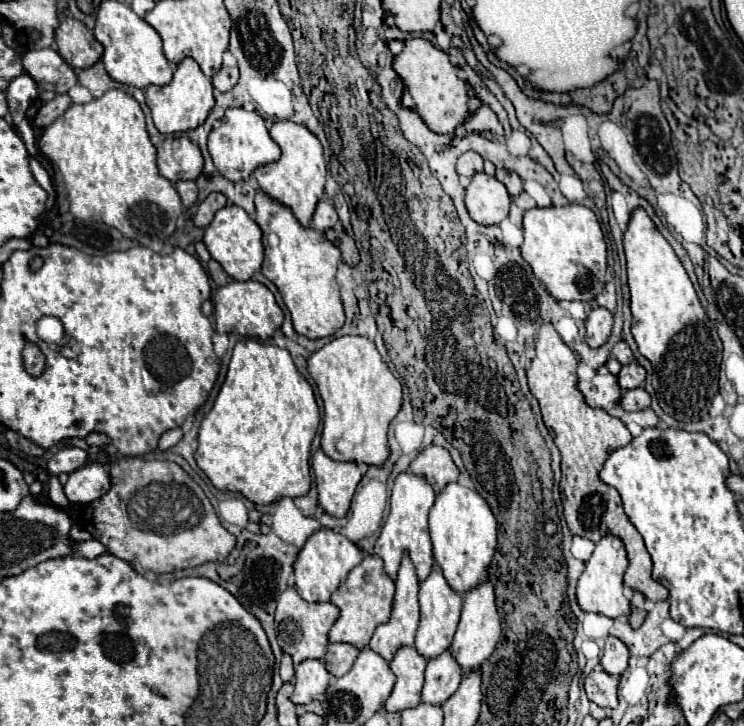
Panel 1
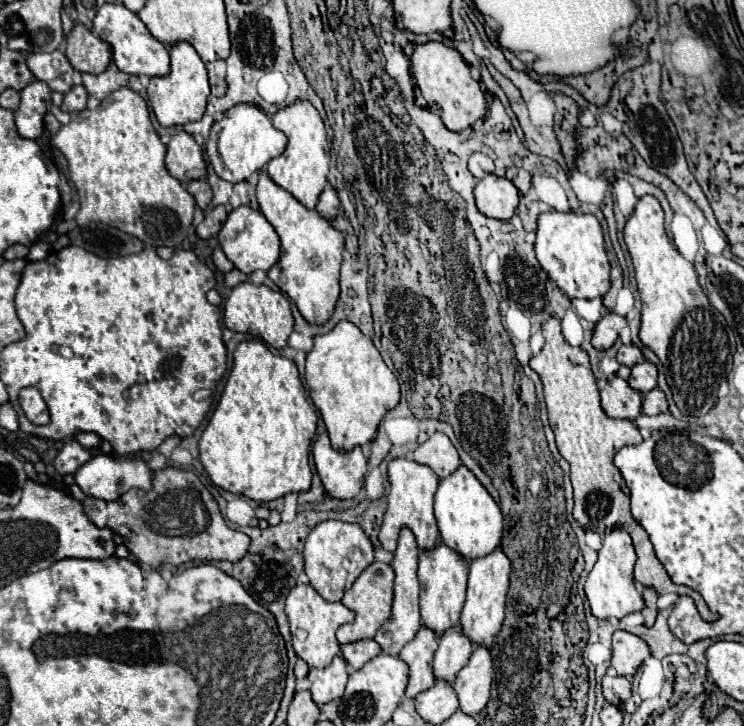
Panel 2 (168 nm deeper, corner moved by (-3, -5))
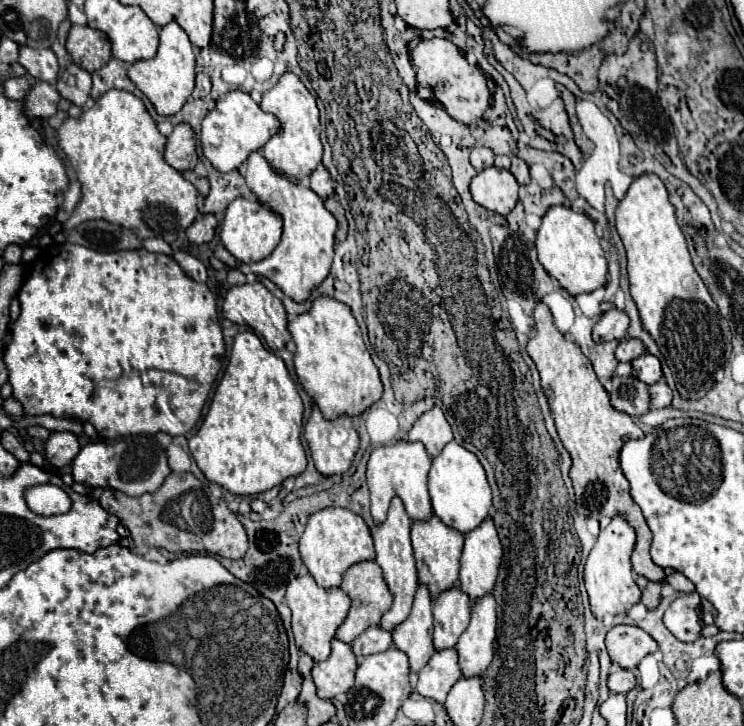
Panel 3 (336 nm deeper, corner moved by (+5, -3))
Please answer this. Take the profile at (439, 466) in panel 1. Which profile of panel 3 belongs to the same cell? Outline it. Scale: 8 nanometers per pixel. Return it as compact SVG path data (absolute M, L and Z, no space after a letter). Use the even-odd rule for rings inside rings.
M432 408L430 412L422 414L408 432L408 442L422 442L430 458L436 458L450 440L452 430L440 408Z

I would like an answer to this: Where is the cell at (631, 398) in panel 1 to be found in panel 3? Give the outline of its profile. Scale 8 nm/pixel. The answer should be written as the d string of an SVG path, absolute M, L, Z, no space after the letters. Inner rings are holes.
M658 380L650 386L650 406L652 408L666 408L672 402L672 392L664 380Z

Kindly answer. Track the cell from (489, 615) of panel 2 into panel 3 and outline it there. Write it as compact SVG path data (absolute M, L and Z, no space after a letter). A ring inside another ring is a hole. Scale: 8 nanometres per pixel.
M488 518L480 528L468 532L464 540L464 552L460 560L460 590L476 604L486 594L492 594L498 568L502 560L502 544Z

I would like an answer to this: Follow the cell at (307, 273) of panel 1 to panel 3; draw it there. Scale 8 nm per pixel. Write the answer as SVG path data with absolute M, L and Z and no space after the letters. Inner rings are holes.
M252 152L246 160L246 168L246 184L254 192L258 202L282 218L282 240L268 258L254 264L242 263L239 270L244 274L250 271L256 276L266 276L286 296L302 304L310 298L314 288L318 288L318 284L326 280L330 272L334 256L336 218L324 208L324 202L306 184L292 184L284 176L276 176L270 164L264 160L262 152Z

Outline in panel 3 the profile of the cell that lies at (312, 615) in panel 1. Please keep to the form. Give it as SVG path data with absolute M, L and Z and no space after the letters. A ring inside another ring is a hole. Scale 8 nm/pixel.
M310 574L294 578L286 588L286 602L292 610L292 632L296 646L306 652L314 662L324 662L330 654L330 642L336 628L346 620L350 610L350 598L340 588L320 588Z

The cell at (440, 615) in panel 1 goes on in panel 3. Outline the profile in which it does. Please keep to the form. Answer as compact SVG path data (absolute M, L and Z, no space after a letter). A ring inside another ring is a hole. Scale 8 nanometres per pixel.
M432 516L428 522L412 524L412 546L414 546L418 582L428 586L432 600L436 600L442 592L446 592L458 584L462 544L464 544L464 536L460 536L460 532L452 532L452 528L440 524L440 520L436 520L436 516Z

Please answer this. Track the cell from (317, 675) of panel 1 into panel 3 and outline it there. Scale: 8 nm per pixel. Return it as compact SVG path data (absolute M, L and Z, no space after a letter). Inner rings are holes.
M332 640L332 654L328 660L314 664L312 680L316 684L318 698L330 700L342 692L348 692L354 684L356 672L356 656L352 654L350 644L340 640Z

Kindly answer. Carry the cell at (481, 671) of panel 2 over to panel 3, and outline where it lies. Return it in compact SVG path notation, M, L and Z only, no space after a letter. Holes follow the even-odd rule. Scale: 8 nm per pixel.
M488 594L472 606L472 620L466 632L456 644L458 666L464 678L482 676L494 656L494 638L496 638L496 602Z

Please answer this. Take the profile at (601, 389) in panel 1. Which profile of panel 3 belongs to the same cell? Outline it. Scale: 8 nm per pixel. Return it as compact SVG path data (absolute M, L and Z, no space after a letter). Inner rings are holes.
M612 376L612 388L610 388L610 404L626 412L630 416L640 416L650 410L650 398L648 398L648 384L628 376Z

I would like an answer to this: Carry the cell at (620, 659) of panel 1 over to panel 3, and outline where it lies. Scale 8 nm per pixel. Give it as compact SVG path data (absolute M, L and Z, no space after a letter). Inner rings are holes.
M614 626L606 634L606 648L612 664L626 670L634 670L646 654L658 650L656 642L636 626Z

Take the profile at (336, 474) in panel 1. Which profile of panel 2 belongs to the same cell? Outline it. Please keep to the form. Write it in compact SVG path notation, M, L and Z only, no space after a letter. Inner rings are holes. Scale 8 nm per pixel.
M322 432L312 446L318 476L326 492L334 498L354 498L366 476L366 456L362 446L352 450L336 450L330 446L330 438Z

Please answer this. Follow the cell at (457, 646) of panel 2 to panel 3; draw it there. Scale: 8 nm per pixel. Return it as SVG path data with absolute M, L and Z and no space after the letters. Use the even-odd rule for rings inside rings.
M460 588L442 592L434 602L434 650L454 648L462 632L468 628L472 608L468 596Z

